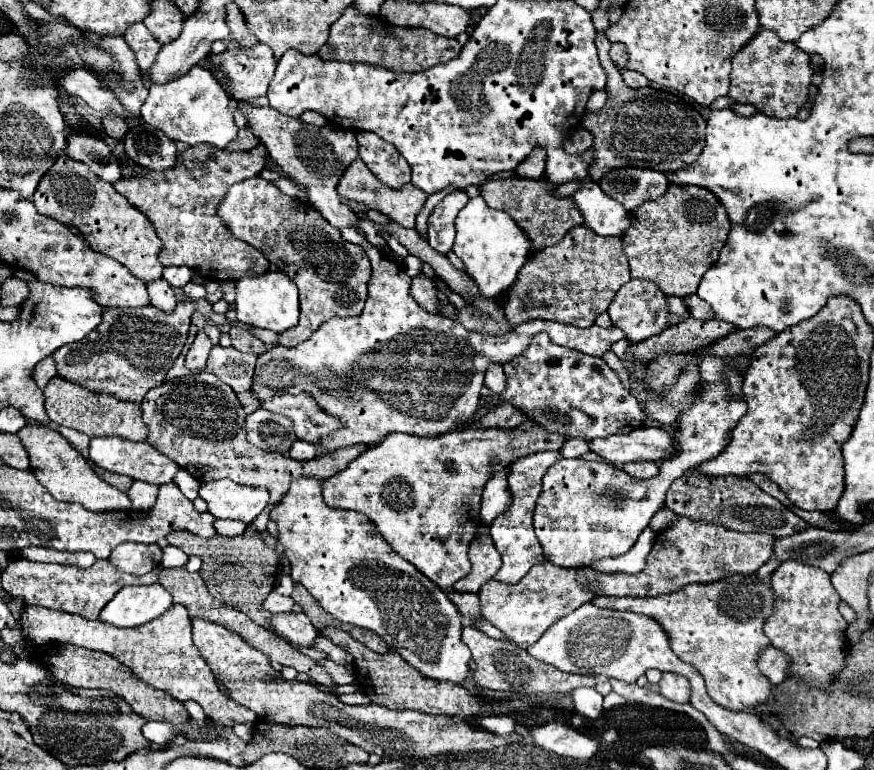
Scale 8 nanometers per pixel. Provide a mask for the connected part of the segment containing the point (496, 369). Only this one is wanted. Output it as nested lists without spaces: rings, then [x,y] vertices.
[[[490,365],[490,367],[488,367],[484,385],[486,385],[490,391],[498,393],[498,395],[506,389],[506,375],[504,375],[504,371],[502,371],[502,365]]]

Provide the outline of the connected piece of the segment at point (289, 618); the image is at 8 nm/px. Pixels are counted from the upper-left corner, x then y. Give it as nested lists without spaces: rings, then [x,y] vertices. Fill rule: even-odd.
[[[278,613],[272,615],[272,631],[298,647],[310,647],[318,637],[318,629],[304,613]]]

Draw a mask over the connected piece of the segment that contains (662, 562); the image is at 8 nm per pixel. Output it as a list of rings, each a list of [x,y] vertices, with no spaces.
[[[676,517],[674,523],[656,535],[642,575],[602,575],[592,567],[558,567],[550,561],[538,563],[516,585],[490,579],[478,591],[480,611],[486,621],[498,627],[520,647],[536,643],[542,633],[560,617],[572,613],[598,595],[606,597],[656,597],[672,593],[690,583],[712,583],[734,573],[752,575],[774,553],[774,537],[766,533],[738,533],[722,525]]]

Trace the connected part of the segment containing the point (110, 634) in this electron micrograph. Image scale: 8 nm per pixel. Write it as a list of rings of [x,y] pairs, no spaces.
[[[172,605],[170,611],[164,611],[158,619],[130,629],[110,627],[108,623],[102,623],[102,621],[86,621],[80,615],[70,615],[64,611],[24,607],[22,633],[25,638],[37,644],[62,641],[84,649],[104,651],[116,657],[120,663],[124,663],[138,679],[144,679],[144,683],[152,685],[154,689],[164,689],[168,695],[172,695],[182,703],[190,699],[196,701],[212,723],[218,723],[224,727],[234,723],[248,723],[248,725],[256,723],[256,717],[250,709],[238,705],[236,701],[232,701],[220,691],[208,663],[202,659],[200,651],[192,643],[190,615],[182,605]]]

